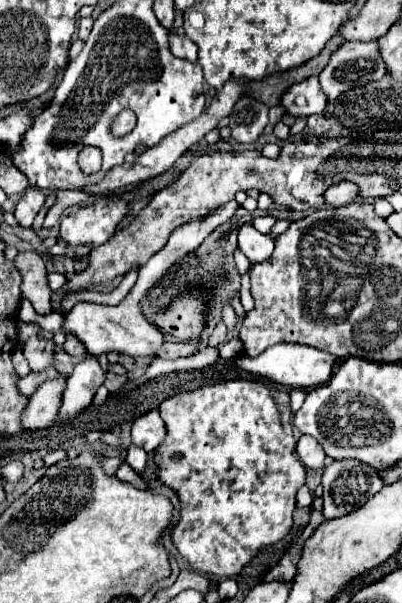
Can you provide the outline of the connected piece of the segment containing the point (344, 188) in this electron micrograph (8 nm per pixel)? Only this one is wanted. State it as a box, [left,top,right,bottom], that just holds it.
[324,181,360,207]

